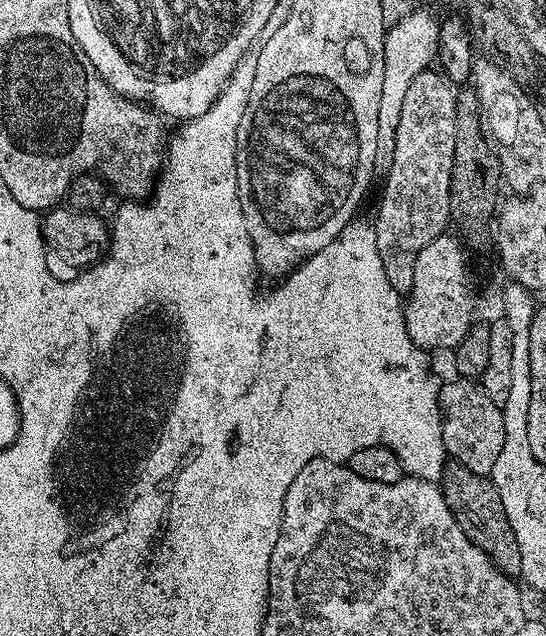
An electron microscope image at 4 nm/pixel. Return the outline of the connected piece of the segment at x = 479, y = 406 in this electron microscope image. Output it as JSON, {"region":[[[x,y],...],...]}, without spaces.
{"region":[[[461,377],[441,384],[438,407],[442,410],[442,440],[447,456],[453,462],[464,465],[464,469],[472,469],[472,473],[493,476],[496,457],[500,457],[500,449],[504,446],[502,409],[475,380]]]}

